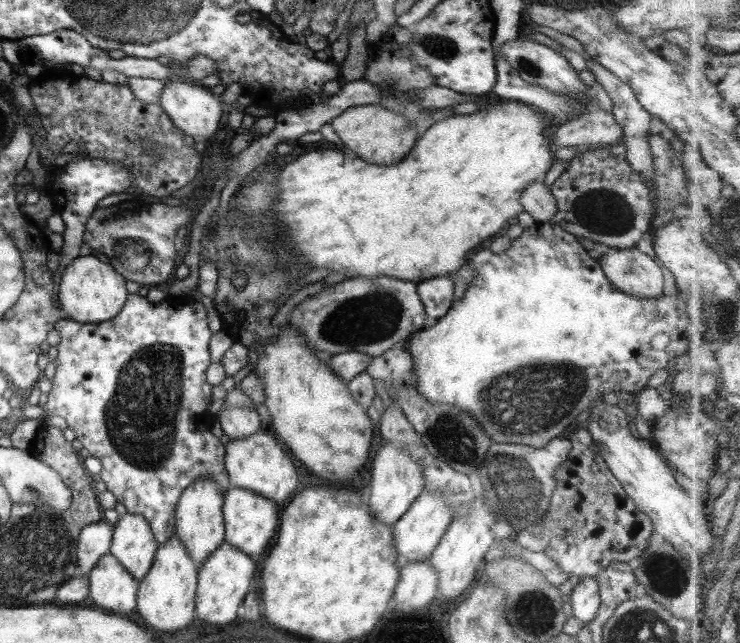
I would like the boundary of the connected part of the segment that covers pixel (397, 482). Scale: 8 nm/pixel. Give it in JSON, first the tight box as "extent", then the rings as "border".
{"extent":[370,441,425,525],"border":[[[385,441],[377,450],[371,467],[370,514],[381,523],[393,525],[422,494],[425,488],[423,472],[418,462],[402,447],[398,448],[392,441]]]}

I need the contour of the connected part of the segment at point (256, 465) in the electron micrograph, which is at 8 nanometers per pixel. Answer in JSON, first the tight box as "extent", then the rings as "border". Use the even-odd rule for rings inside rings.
{"extent":[225,431,298,504],"border":[[[262,431],[252,436],[231,439],[225,444],[225,468],[232,482],[231,485],[253,490],[264,498],[285,504],[286,498],[294,492],[298,484],[298,472],[283,445],[274,435]]]}

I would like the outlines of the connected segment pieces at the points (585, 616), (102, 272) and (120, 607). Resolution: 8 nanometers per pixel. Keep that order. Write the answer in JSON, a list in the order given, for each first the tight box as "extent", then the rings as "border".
[{"extent":[569,577,600,626],"border":[[[584,577],[570,594],[569,613],[578,617],[584,626],[593,619],[600,603],[597,577]]]},{"extent":[59,254,129,323],"border":[[[92,254],[77,256],[70,264],[65,266],[59,285],[59,302],[65,310],[65,317],[81,323],[99,323],[114,318],[125,305],[129,297],[126,279],[122,277],[108,263],[100,261]]]},{"extent":[89,552,139,615],"border":[[[109,552],[89,572],[89,594],[94,606],[112,614],[134,615],[139,580]]]}]

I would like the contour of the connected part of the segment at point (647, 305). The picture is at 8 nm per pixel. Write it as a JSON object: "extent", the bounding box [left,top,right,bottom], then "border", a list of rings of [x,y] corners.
{"extent":[409,222,707,448],"border":[[[554,222],[537,223],[526,227],[523,233],[511,240],[510,247],[501,253],[494,253],[491,259],[481,264],[477,270],[474,280],[468,285],[464,296],[453,302],[442,318],[434,326],[426,326],[414,333],[409,339],[409,351],[415,366],[415,386],[418,394],[426,398],[426,402],[438,404],[438,406],[460,406],[462,412],[470,414],[474,422],[484,426],[486,434],[496,444],[518,444],[543,448],[550,441],[560,436],[564,429],[578,417],[581,412],[589,411],[594,402],[603,399],[607,392],[614,391],[619,394],[624,390],[627,393],[638,394],[648,386],[648,379],[660,369],[667,369],[672,360],[680,355],[686,354],[688,349],[696,345],[700,348],[705,343],[707,318],[690,313],[695,307],[702,310],[702,298],[700,304],[694,304],[693,297],[684,297],[676,290],[668,290],[664,295],[653,299],[641,299],[615,288],[605,275],[599,260],[588,255],[588,251],[580,245],[573,234],[566,232],[561,226]]]}

